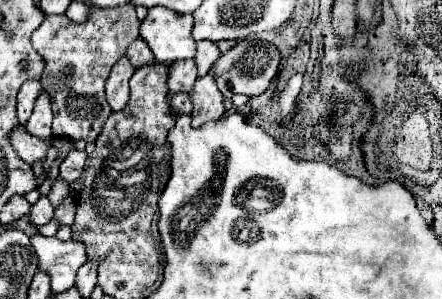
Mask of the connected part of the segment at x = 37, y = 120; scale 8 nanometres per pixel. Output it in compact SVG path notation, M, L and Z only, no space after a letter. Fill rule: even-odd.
M46 92L40 94L40 98L36 100L34 112L30 116L30 120L26 122L26 130L42 140L48 140L50 134L50 124L52 124L52 108L50 108L50 98L46 96Z

